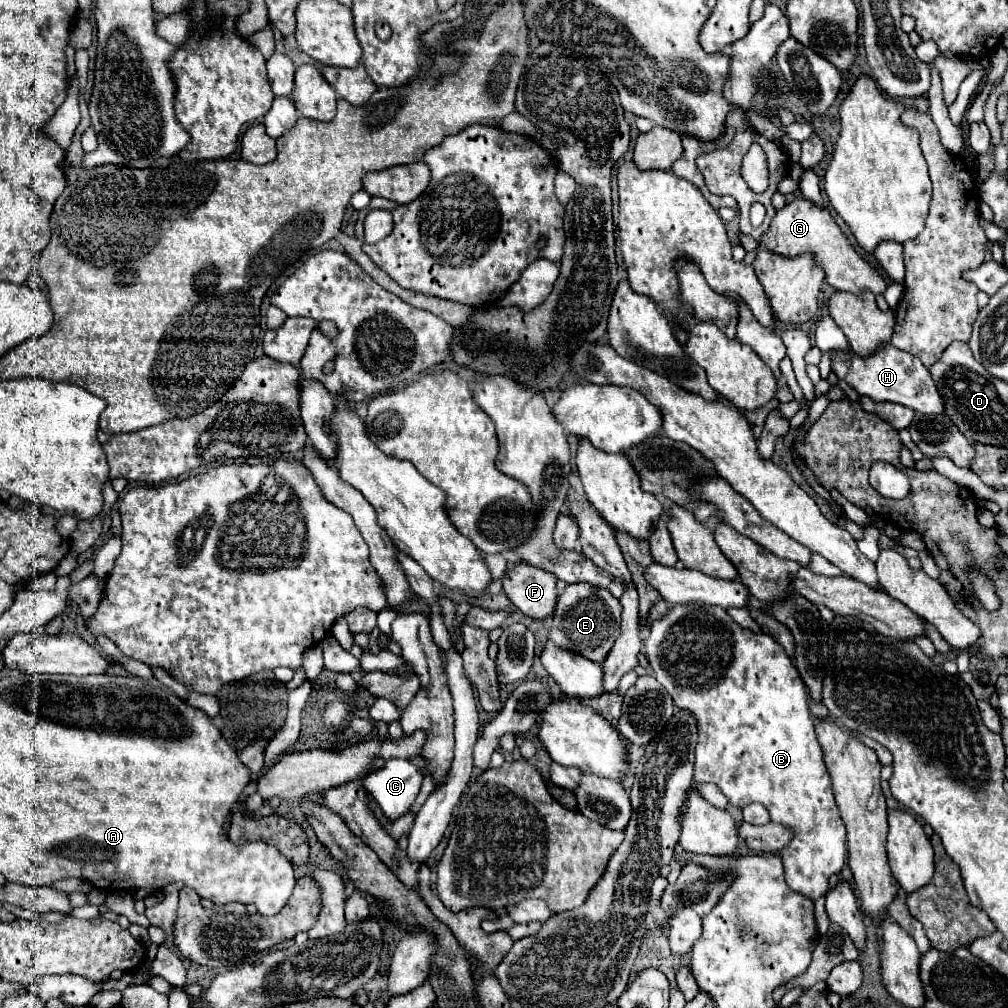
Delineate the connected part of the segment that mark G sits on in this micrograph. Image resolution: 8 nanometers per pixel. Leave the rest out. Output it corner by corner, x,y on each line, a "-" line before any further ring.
794,199
790,201
784,209
780,209
772,223
770,229
758,239
758,249
752,253
746,253
744,263
754,263
756,253
758,251
772,251
778,253
782,257
800,257
810,253
814,257
814,261
818,263
818,267
822,267
824,275
826,275
826,283
834,289
840,291
850,291
850,293
862,293
864,289
872,291
874,295
884,293
884,287
888,284
880,275
878,271
868,265
848,243
848,239
844,237
844,233
840,231
840,227
836,225
836,221
832,219
828,209
820,209
816,207
812,201
808,199

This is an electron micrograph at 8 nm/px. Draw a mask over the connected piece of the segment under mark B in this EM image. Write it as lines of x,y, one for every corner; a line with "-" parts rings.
690,603
690,605
672,605
668,609
668,613
660,615
658,619
652,621
650,635
644,641
644,653
648,657
648,663
650,663
652,671
654,671
654,677
670,693
672,701
676,703
676,707
684,709
684,711
690,711
690,715
696,719
698,745
696,745
696,761
694,761
694,779
698,783
716,783
722,789
722,793
728,797
728,801
732,805
740,807
740,809
746,807
748,803
762,803
768,809
770,819
774,823
782,823
782,825
794,829
792,843
786,849
780,851
782,861
784,861
784,871
786,871
786,883
790,885
790,889
802,893
804,897
810,897
812,901
816,901
818,897
826,895
826,891
828,891
828,877
832,873
840,873
842,867
844,867
844,861
846,861
846,827
844,827
844,821
842,821
840,811
838,811
836,801
834,801
832,781
830,781
828,769
826,769
826,765
822,761
822,747
818,745
818,739
816,739
814,721
812,721
810,707
808,707
806,687
804,687
796,667
792,665
792,659
782,649
782,645
778,645
766,633
754,633
750,629
742,629
734,619
730,619
730,615
724,609
718,609
718,605

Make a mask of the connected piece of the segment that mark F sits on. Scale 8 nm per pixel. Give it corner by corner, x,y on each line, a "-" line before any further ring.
516,563
504,577
504,593
524,615
532,619
550,619
558,601
556,577
544,569

